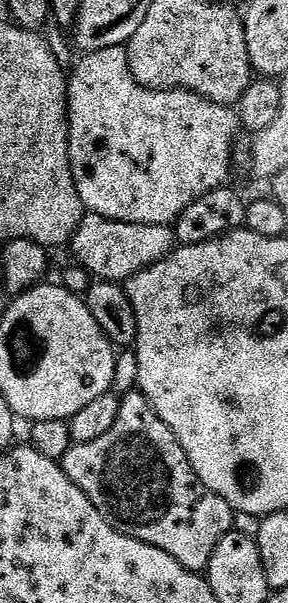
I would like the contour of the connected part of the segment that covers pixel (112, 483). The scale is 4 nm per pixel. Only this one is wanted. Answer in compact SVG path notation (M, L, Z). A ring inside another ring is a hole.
M133 388L121 397L118 420L114 420L114 428L110 428L110 432L98 436L98 440L93 442L71 446L62 459L62 465L66 476L70 476L82 492L86 492L94 508L102 512L115 530L174 556L174 560L187 570L207 571L214 548L218 548L218 540L233 533L232 506L198 480L182 444L178 444L172 429L153 412L152 405L139 389Z

